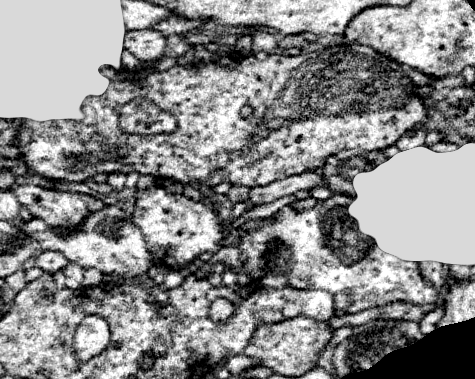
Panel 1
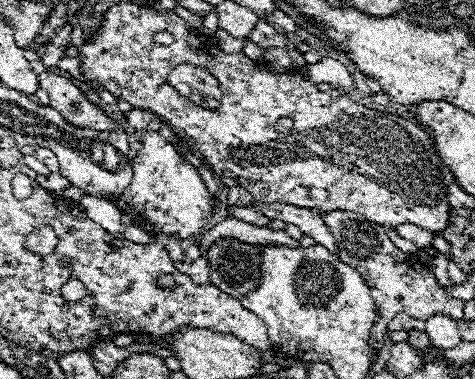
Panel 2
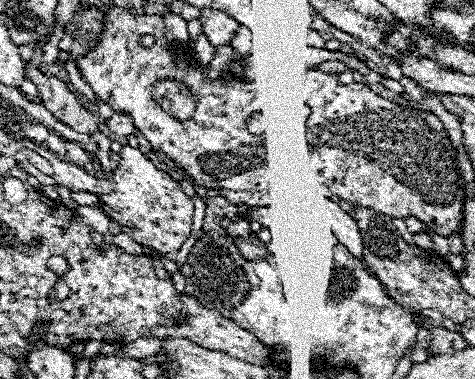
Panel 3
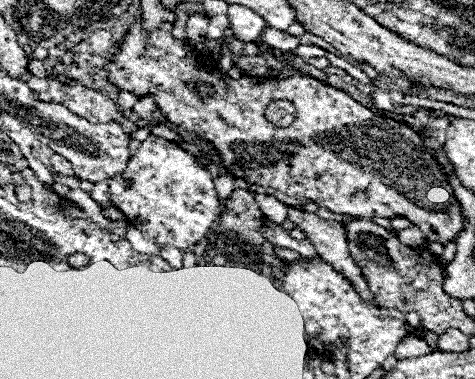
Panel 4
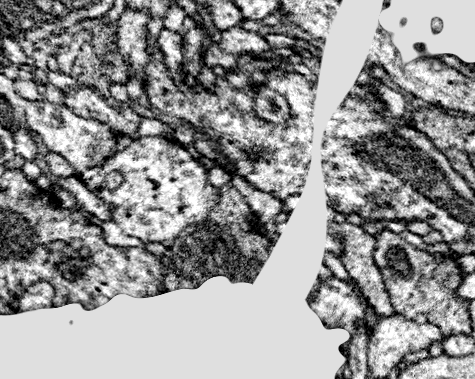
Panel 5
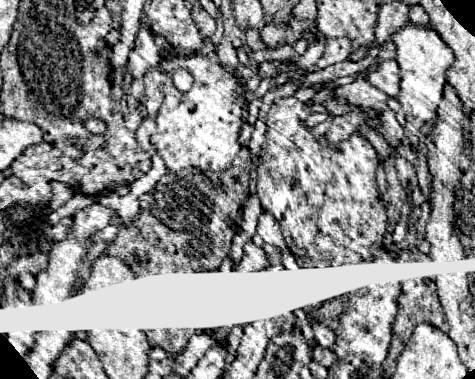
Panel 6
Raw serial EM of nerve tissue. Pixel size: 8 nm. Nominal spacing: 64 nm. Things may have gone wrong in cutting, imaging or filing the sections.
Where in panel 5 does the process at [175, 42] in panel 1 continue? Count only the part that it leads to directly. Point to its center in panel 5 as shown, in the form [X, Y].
[260, 28]

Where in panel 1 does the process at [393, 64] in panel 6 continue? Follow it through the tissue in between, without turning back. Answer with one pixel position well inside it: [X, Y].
[147, 45]

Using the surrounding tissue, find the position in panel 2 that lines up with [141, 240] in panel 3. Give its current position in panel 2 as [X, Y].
[152, 233]

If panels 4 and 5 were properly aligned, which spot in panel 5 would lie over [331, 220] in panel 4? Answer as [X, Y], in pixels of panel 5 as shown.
[352, 228]

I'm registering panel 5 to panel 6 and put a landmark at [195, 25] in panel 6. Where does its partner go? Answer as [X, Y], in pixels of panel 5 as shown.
[88, 114]

